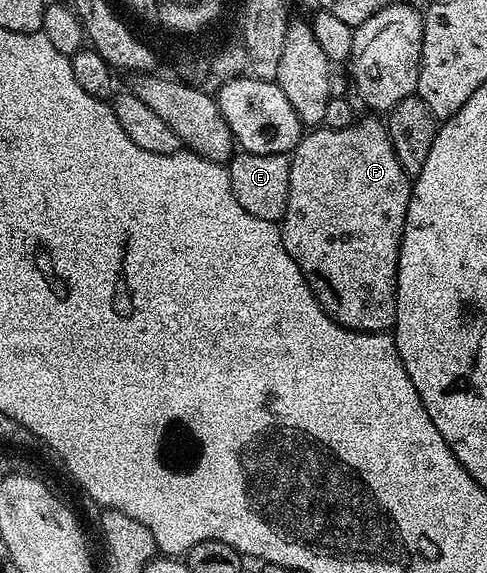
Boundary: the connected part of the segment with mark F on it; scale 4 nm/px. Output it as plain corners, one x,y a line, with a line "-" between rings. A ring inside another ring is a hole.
361,119
342,130
316,127
301,136
299,143
290,154
290,160
292,162
290,195
286,203
284,220
279,222
282,243
290,259
298,263
302,275
308,280
308,286
316,296
316,302
333,321
337,321
345,329
354,329
362,333
382,333
391,330
396,323
396,255
400,252
406,211
412,198
412,181
400,166
398,155
394,155
394,147
388,138
387,128
381,122
379,125
376,121
361,121

